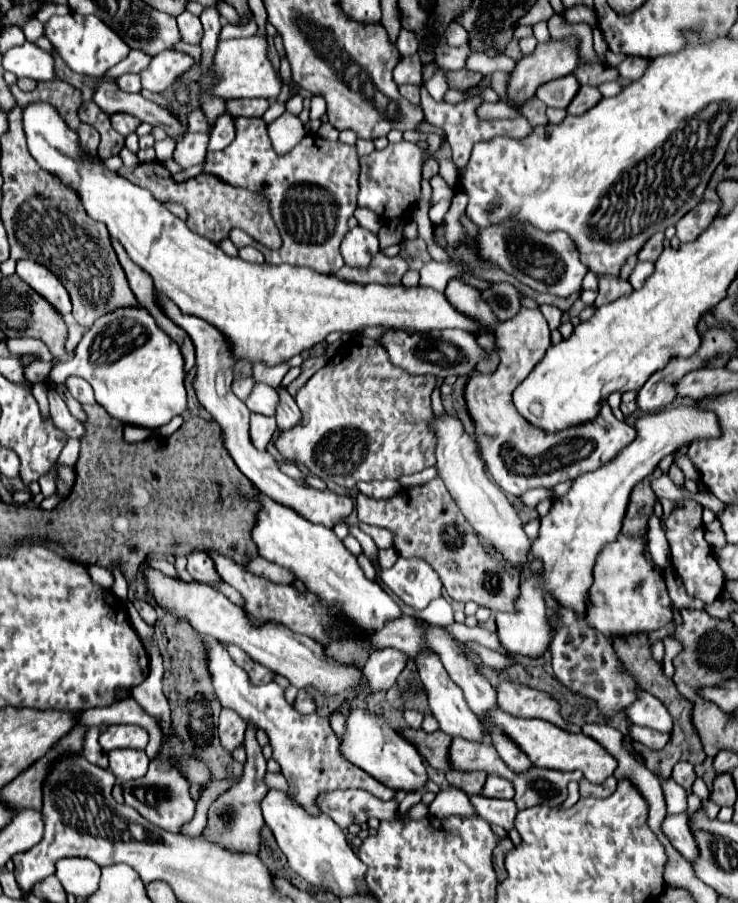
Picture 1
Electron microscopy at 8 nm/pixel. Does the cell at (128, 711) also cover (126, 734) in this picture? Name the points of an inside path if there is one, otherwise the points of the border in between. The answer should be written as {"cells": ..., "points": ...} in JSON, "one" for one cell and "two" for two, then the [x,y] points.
{"cells":"two","points":[[110,726],[112,724],[137,724],[141,727],[144,727],[147,730],[147,733],[149,734],[149,742],[146,750]]}

